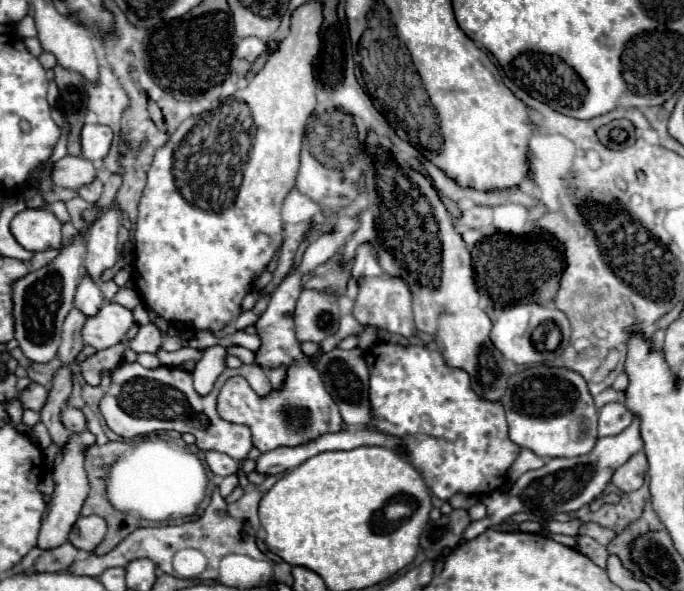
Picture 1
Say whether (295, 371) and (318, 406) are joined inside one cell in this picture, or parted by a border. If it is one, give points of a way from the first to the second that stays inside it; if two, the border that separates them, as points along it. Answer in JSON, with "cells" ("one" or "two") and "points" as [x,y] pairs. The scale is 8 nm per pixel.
{"cells":"one","points":[[304,390]]}

